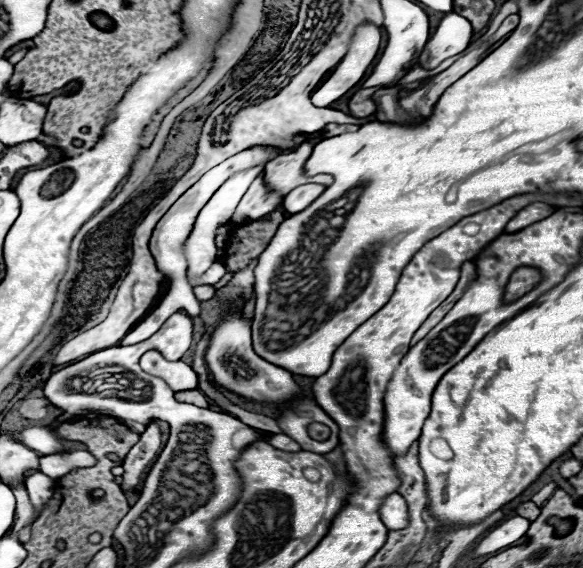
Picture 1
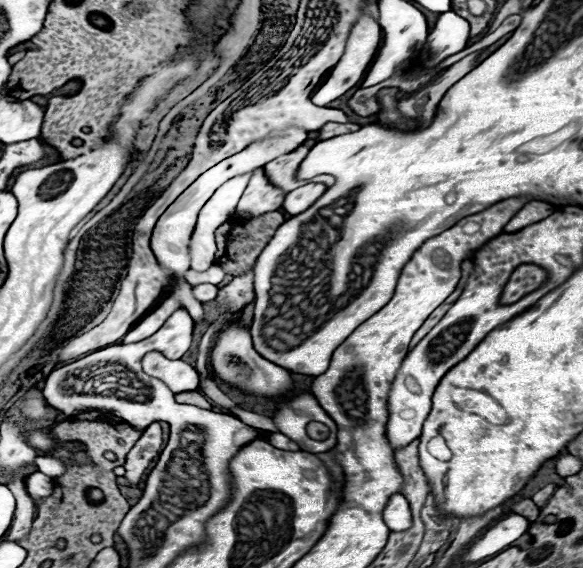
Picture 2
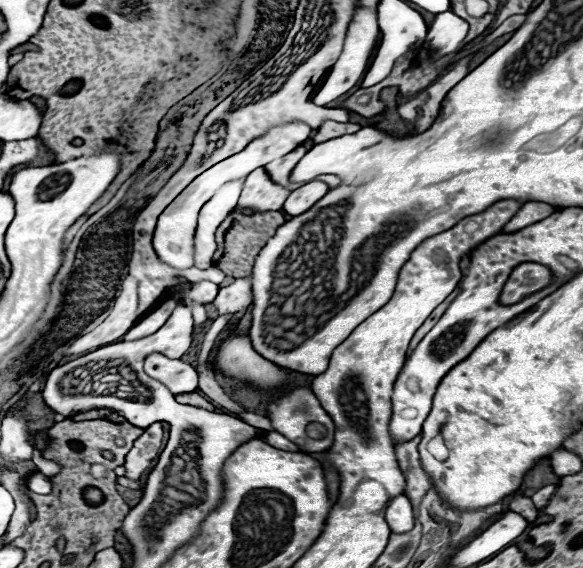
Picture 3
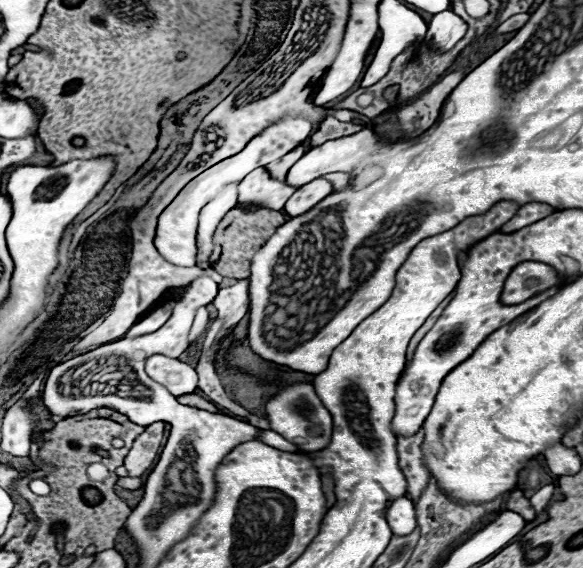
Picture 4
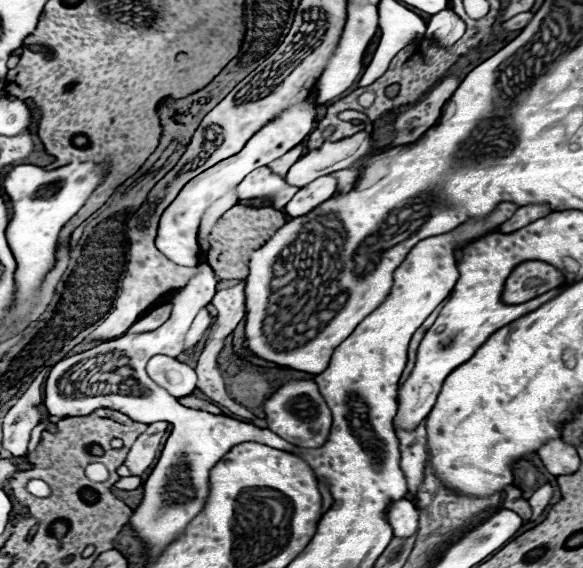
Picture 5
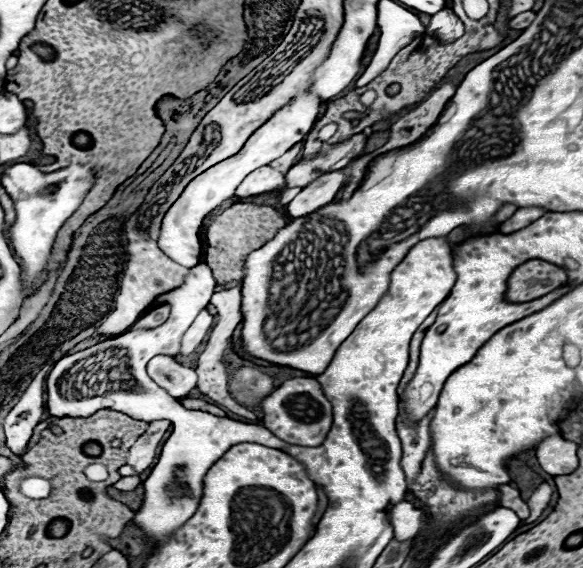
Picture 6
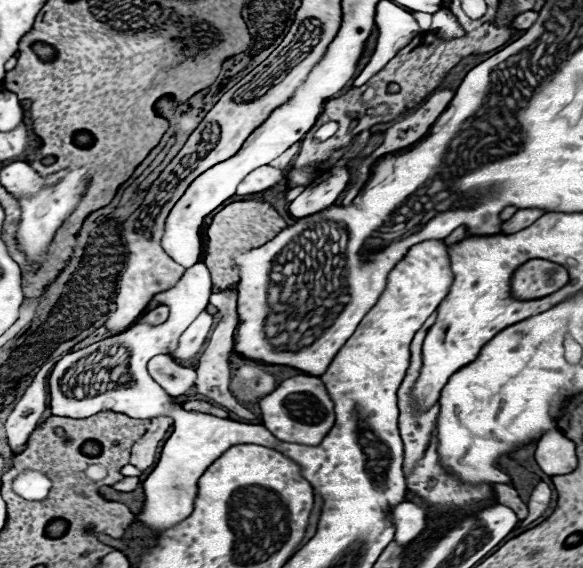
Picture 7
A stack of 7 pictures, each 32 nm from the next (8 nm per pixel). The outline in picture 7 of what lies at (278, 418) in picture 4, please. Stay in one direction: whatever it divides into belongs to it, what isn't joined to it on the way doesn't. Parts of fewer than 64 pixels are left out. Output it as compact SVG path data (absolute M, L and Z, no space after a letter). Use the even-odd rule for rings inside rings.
M294 376L284 380L274 392L260 400L262 424L284 442L316 446L324 440L328 430L334 424L334 404L324 388L324 382L316 376Z

